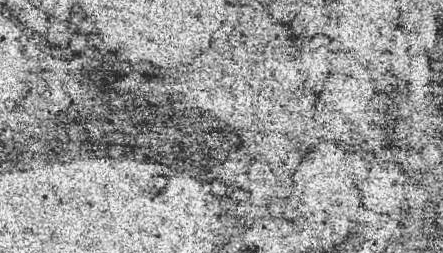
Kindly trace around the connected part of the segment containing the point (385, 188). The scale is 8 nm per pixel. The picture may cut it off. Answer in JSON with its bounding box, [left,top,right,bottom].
[361,160,407,214]

